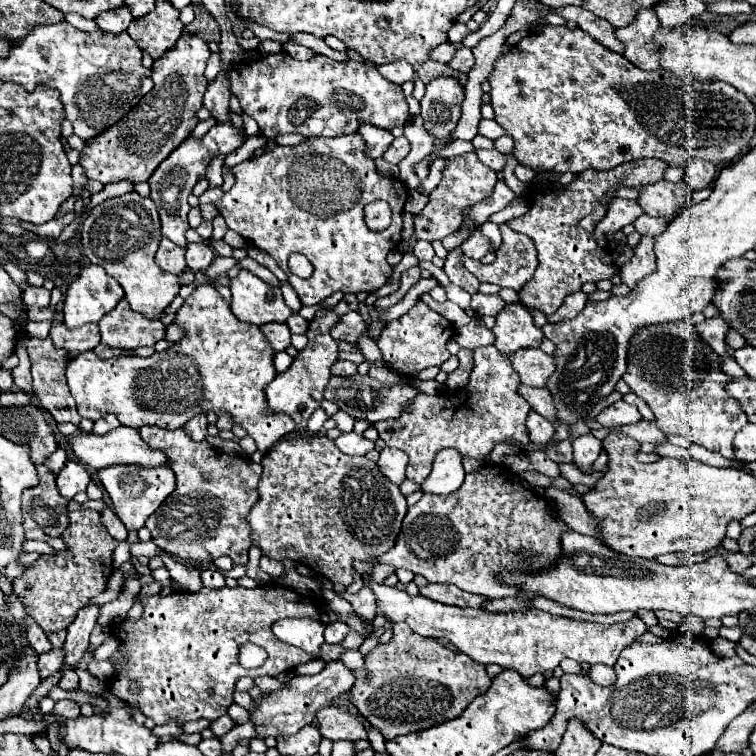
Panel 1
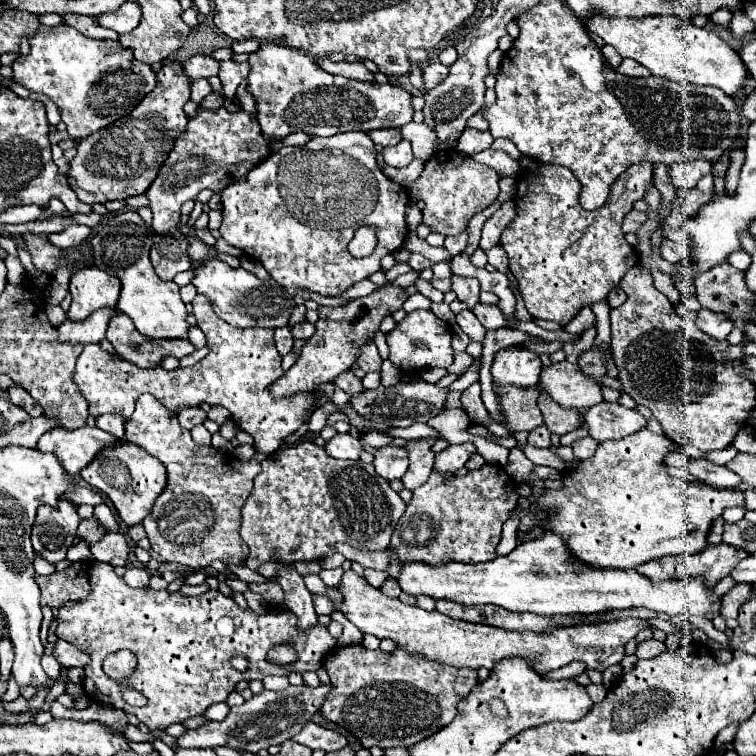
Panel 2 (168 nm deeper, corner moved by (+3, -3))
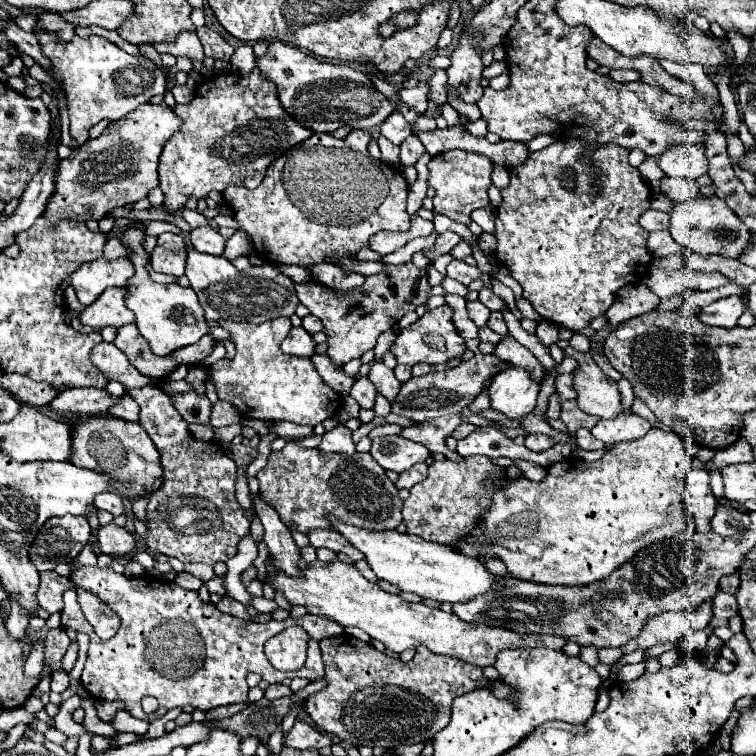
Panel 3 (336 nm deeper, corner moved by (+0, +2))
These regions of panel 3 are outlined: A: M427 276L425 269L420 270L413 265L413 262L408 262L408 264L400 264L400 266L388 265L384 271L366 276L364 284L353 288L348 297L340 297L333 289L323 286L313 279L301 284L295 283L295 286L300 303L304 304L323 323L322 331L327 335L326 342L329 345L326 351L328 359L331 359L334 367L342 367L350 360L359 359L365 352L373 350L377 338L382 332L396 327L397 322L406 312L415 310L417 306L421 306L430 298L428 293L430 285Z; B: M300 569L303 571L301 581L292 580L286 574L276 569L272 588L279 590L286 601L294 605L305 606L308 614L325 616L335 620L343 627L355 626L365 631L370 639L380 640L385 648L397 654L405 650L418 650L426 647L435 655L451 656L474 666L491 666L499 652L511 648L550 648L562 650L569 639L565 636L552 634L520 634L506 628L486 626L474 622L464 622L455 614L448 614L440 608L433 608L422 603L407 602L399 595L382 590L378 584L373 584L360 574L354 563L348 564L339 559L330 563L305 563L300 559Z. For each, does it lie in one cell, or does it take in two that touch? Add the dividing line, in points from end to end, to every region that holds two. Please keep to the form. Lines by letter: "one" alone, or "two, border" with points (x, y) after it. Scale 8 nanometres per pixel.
A: one
B: one

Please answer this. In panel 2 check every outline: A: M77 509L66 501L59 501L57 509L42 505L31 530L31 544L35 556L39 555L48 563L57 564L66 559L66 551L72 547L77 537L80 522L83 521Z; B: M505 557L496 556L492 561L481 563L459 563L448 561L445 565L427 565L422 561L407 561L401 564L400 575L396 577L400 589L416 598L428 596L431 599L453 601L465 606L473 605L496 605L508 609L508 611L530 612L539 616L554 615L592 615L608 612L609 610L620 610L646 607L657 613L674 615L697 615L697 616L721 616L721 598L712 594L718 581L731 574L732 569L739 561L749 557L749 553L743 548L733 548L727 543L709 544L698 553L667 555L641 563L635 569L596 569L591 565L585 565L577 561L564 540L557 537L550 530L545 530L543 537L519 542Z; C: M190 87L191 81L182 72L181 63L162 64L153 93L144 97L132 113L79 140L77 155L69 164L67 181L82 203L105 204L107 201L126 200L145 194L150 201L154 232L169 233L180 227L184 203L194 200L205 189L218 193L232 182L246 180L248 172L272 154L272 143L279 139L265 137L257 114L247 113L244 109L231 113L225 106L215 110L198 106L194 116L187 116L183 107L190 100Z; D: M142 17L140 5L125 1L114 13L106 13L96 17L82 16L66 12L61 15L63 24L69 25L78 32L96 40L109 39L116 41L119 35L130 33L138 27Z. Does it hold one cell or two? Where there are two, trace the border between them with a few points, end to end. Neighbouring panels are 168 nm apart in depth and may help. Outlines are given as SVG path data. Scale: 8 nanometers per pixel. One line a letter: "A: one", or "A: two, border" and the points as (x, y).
A: one
B: two, border (634, 570), (659, 581), (686, 580), (689, 577), (699, 577), (711, 587)
C: two, border (188, 116), (184, 130), (173, 141), (167, 157), (159, 167), (145, 193)
D: two, border (97, 18), (96, 21), (99, 24), (111, 29), (118, 36)

